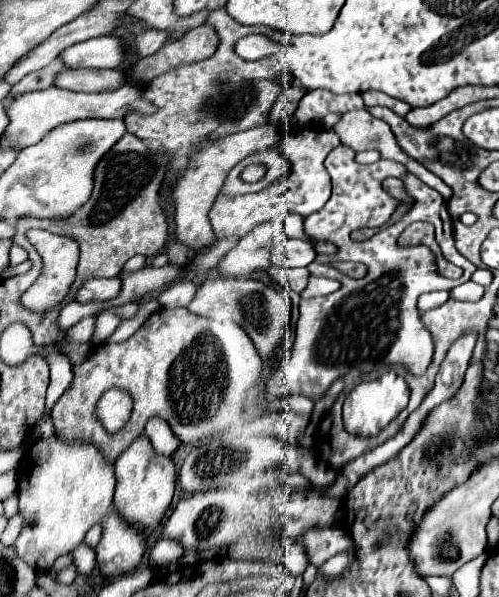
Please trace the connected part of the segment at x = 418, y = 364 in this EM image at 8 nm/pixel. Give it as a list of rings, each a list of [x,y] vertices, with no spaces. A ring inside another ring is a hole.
[[[386,162],[388,164],[388,176],[396,176],[396,178],[402,178],[404,180],[404,187],[407,187],[407,192],[413,199],[413,205],[408,210],[408,214],[400,220],[400,222],[396,222],[396,224],[392,224],[392,226],[388,226],[388,228],[384,228],[384,230],[380,230],[374,238],[370,238],[370,240],[364,240],[364,242],[352,242],[352,238],[350,236],[334,236],[332,238],[332,242],[338,246],[338,254],[334,254],[330,260],[326,260],[324,256],[318,256],[310,266],[308,266],[308,270],[320,270],[320,276],[330,276],[330,278],[338,278],[340,282],[342,282],[342,288],[340,290],[336,290],[336,292],[332,292],[332,294],[328,294],[328,296],[322,296],[322,298],[306,298],[306,300],[302,300],[300,302],[300,320],[298,320],[298,328],[296,328],[296,342],[294,342],[294,348],[292,348],[292,354],[290,354],[290,358],[282,358],[282,364],[280,364],[280,368],[276,370],[276,374],[274,376],[270,376],[268,378],[268,382],[266,382],[266,388],[264,388],[264,392],[268,394],[268,396],[286,396],[286,394],[302,394],[302,396],[306,396],[306,398],[310,398],[312,402],[316,402],[316,400],[320,400],[322,396],[324,396],[324,392],[330,388],[330,384],[336,380],[336,378],[344,378],[344,376],[348,376],[350,372],[354,374],[354,370],[356,372],[372,372],[372,370],[378,370],[378,368],[382,368],[382,366],[388,366],[388,364],[406,364],[406,368],[412,372],[412,374],[424,374],[426,372],[426,368],[428,368],[428,364],[430,364],[430,360],[432,360],[432,352],[434,352],[434,344],[432,344],[432,336],[430,336],[430,332],[424,328],[424,324],[418,320],[418,308],[416,308],[416,300],[418,300],[418,296],[420,294],[424,294],[424,292],[432,292],[432,290],[452,290],[452,288],[456,288],[456,286],[460,286],[460,284],[464,284],[464,282],[468,282],[471,278],[471,275],[475,272],[476,267],[460,252],[457,253],[457,249],[455,247],[454,239],[453,239],[453,223],[450,214],[448,214],[448,206],[446,206],[446,200],[436,192],[436,190],[432,190],[430,186],[426,186],[423,182],[420,182],[416,176],[412,176],[408,170],[406,170],[406,166],[404,164],[398,164],[398,162]],[[416,220],[424,220],[424,222],[430,222],[430,224],[434,224],[434,232],[438,232],[436,237],[437,243],[439,244],[442,254],[446,260],[459,266],[462,268],[464,273],[458,280],[450,280],[450,278],[442,278],[442,276],[438,276],[436,274],[436,270],[434,270],[434,264],[432,264],[432,256],[428,254],[428,258],[418,258],[418,248],[400,248],[398,246],[398,238],[396,236],[400,236],[402,234],[402,230],[410,224],[410,222],[416,222]],[[332,262],[364,262],[366,266],[370,266],[370,272],[368,272],[368,276],[364,278],[364,280],[352,280],[352,278],[348,278],[346,274],[342,274],[342,272],[332,272],[332,270],[336,270],[334,266],[332,266]]]

